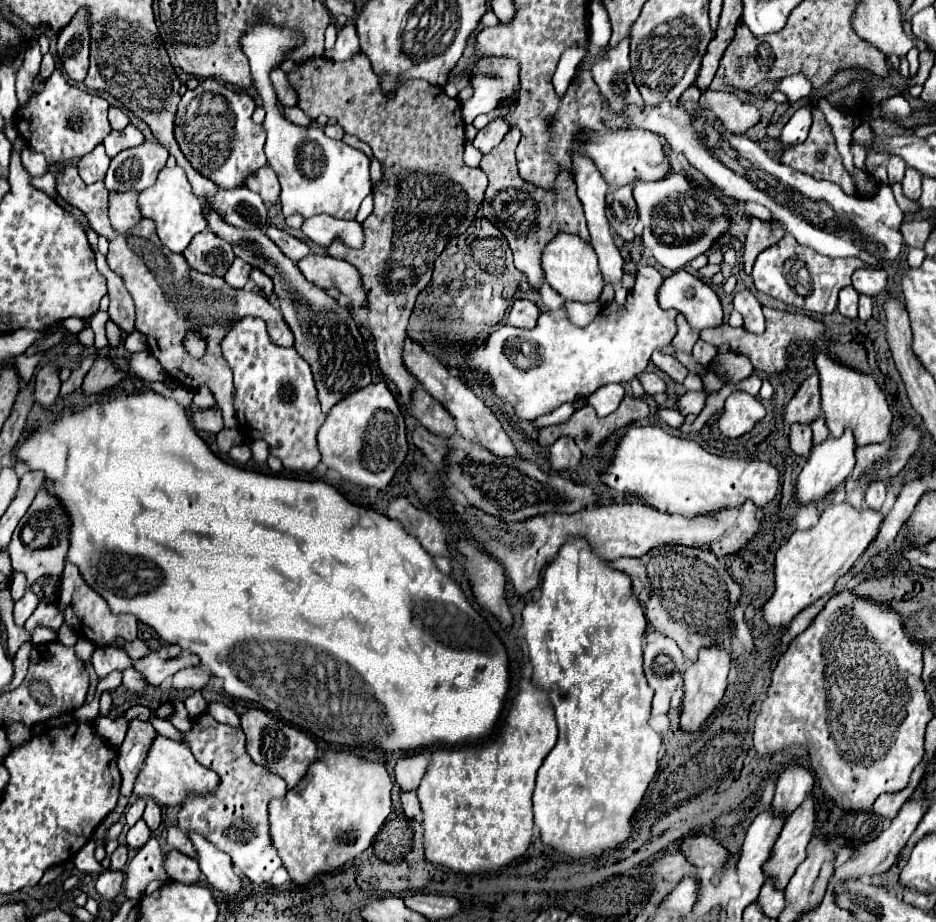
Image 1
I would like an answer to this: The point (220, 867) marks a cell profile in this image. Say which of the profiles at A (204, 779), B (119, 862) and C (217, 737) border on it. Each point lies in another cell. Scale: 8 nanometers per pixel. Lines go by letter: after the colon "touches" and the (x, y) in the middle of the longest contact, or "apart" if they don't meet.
A: apart
B: apart
C: touches (214, 846)

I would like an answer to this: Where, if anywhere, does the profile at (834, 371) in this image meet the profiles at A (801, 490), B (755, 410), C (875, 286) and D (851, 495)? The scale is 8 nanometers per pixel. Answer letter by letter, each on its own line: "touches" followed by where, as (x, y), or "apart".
A: touches (842, 435)
B: apart
C: apart
D: touches (874, 443)

